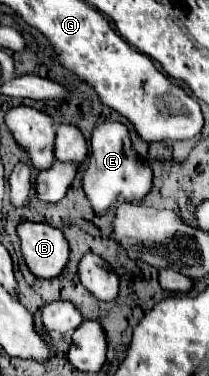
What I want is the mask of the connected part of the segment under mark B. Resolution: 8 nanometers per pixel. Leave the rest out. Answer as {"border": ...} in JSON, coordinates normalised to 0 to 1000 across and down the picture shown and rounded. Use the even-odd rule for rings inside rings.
{"border":[[[105,590],[105,596],[86,596],[86,628],[105,638],[115,691],[124,691],[134,713],[153,718],[153,729],[172,729],[182,739],[278,734],[306,718],[306,707],[325,702],[335,649],[287,606],[258,606],[211,590]]]}

